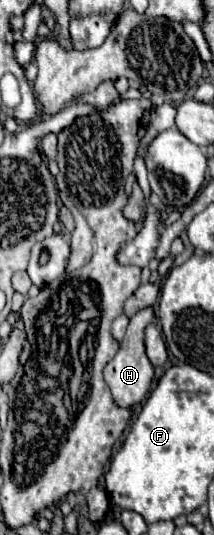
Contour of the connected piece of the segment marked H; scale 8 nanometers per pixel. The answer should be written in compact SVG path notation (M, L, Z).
M147 306L147 308L141 308L131 320L129 320L129 326L127 326L127 334L125 334L125 340L121 342L121 348L119 352L115 354L115 358L105 366L105 382L107 386L111 388L113 392L113 398L119 406L133 406L133 404L139 404L143 402L143 398L147 396L149 388L151 388L151 382L153 382L153 366L145 354L145 344L143 344L143 338L145 338L145 326L151 324L155 320L155 310L153 306Z

